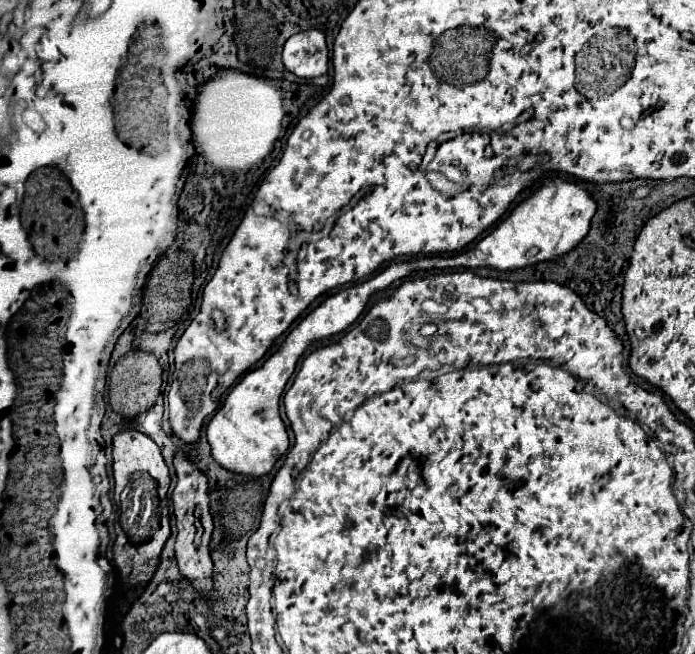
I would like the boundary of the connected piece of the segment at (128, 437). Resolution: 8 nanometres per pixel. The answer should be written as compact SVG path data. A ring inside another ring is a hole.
M124 431L114 437L112 457L114 457L112 469L114 469L114 481L116 481L116 487L114 487L116 497L126 489L126 485L132 481L136 473L148 473L158 485L156 493L164 511L168 503L166 493L170 487L170 477L158 445L140 431Z

